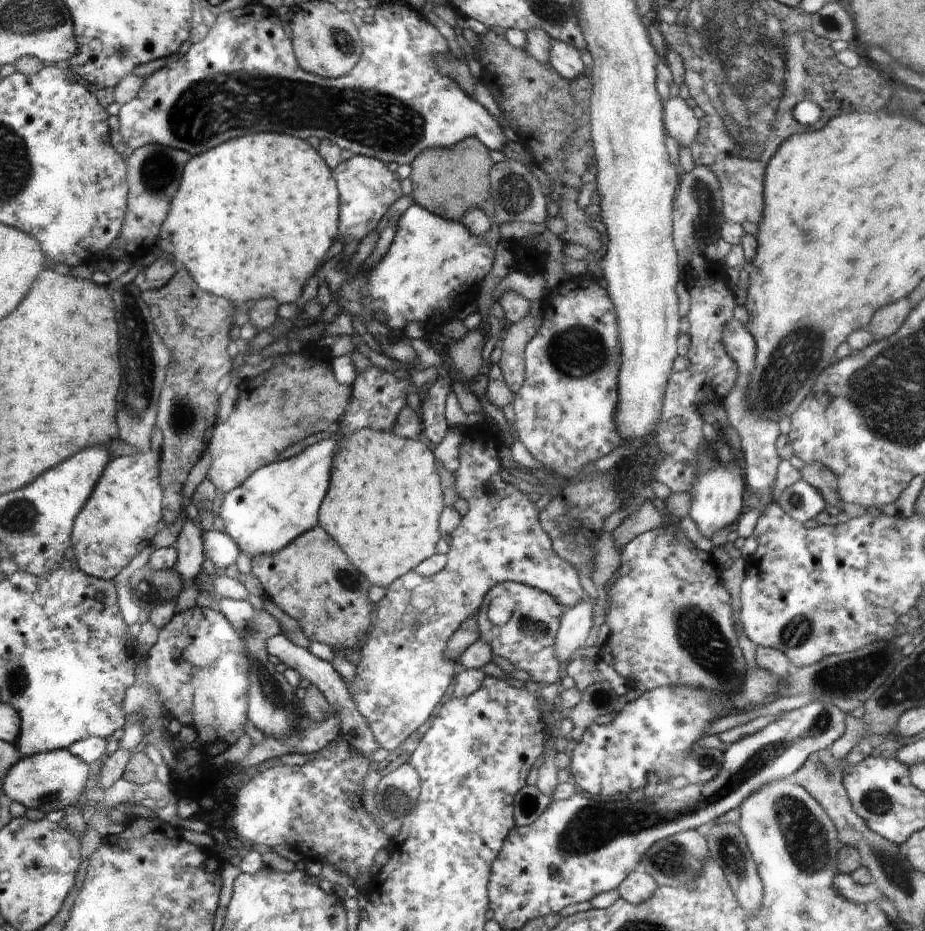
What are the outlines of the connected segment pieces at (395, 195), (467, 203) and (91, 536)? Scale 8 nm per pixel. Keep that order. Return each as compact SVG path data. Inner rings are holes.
M355 155L346 161L341 161L331 171L339 192L338 237L345 243L362 240L377 228L390 206L401 198L402 180L396 173L390 172L386 163L363 155Z
M467 137L449 148L436 147L422 150L410 165L412 197L417 205L444 219L461 221L471 207L477 207L494 219L495 209L489 180L493 164L489 149L475 137Z
M152 451L141 455L112 457L104 474L98 479L92 496L73 524L71 540L80 571L99 579L115 579L136 555L151 544L157 533L156 524L162 520L163 490L156 468L156 463L159 463L156 460L159 459L160 453L154 454Z

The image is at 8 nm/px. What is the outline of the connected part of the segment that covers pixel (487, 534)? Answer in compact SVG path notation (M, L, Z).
M481 425L466 427L460 444L460 468L454 473L454 486L459 497L468 502L469 510L461 516L460 524L452 532L446 566L432 576L420 576L409 570L399 576L390 586L380 604L375 604L373 625L366 642L357 648L361 653L356 666L356 676L347 682L350 698L358 712L366 720L376 743L393 751L414 730L428 720L436 705L452 683L455 660L444 658L448 639L464 624L464 620L477 614L483 596L498 583L518 583L547 592L562 604L564 610L572 608L587 596L580 585L577 569L556 554L550 537L540 524L536 503L530 502L524 490L505 483L500 477L499 448L502 439L496 431Z

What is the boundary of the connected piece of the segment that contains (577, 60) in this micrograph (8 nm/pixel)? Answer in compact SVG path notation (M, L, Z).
M553 41L548 64L563 80L572 81L588 74L581 52L561 41Z

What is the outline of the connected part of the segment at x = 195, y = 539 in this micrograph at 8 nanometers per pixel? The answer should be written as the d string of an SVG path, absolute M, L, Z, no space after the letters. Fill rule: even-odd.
M189 520L180 530L175 542L177 561L174 570L180 574L186 587L196 582L202 572L202 562L205 559L203 533L200 525Z

